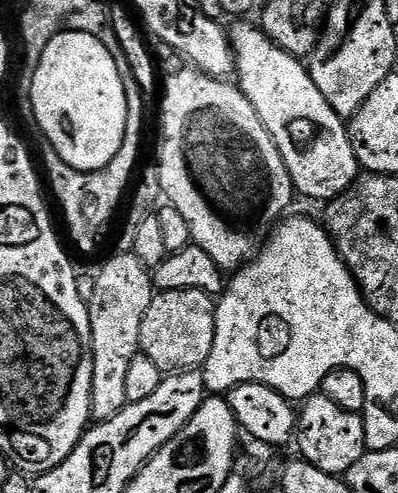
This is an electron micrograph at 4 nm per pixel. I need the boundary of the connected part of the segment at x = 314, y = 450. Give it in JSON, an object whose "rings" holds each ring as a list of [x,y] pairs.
{"rings":[[[326,394],[310,395],[299,408],[294,443],[300,446],[299,454],[310,465],[331,475],[347,476],[348,470],[364,456],[366,450],[363,414],[347,411]]]}

